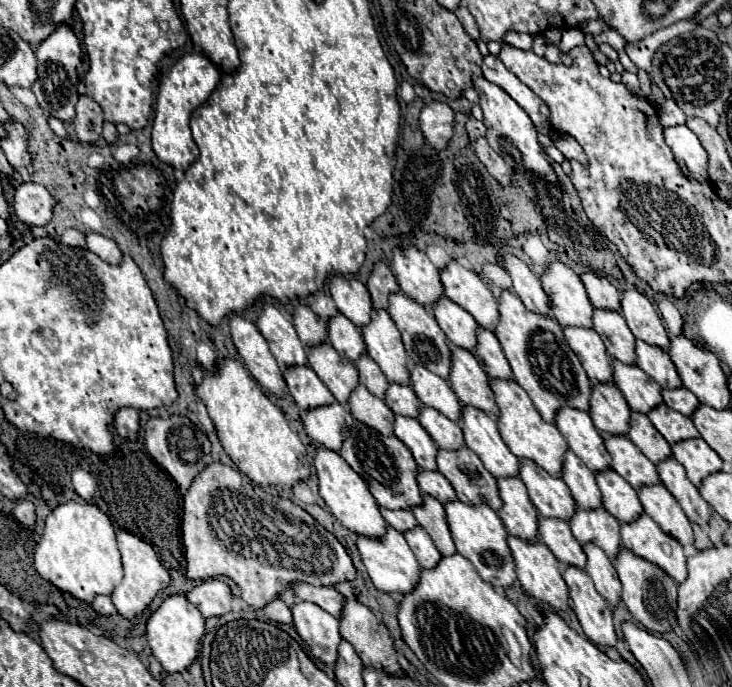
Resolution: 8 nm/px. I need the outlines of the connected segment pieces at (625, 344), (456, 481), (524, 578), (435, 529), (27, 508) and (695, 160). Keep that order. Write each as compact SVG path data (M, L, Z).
M595 308L593 312L593 328L595 332L603 338L609 356L615 360L621 360L623 364L635 364L637 354L635 354L635 336L625 324L625 318L619 312L613 310L599 310Z
M439 450L437 466L439 472L455 488L457 498L461 502L487 504L493 510L499 510L503 506L503 500L499 498L497 480L485 470L473 450Z
M509 536L507 542L509 542L509 548L511 548L515 564L517 564L517 580L521 584L521 590L531 598L537 598L537 600L549 604L553 610L569 610L571 608L569 606L569 590L563 580L563 574L561 574L563 566L551 554L551 550L543 542L529 544L529 542L519 540L515 536Z
M423 494L423 506L421 508L411 508L411 512L415 514L419 526L431 536L431 540L435 542L437 550L441 552L441 556L453 556L455 544L447 526L447 518L445 518L445 508L439 500L433 500L431 496Z
M19 500L15 504L15 510L13 510L13 516L25 526L25 528L33 528L35 526L35 508L29 500Z
M687 126L665 128L665 140L687 178L697 182L711 182L707 172L707 152Z

